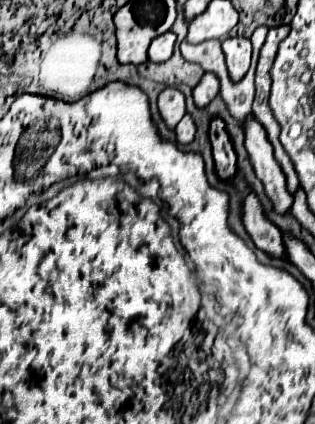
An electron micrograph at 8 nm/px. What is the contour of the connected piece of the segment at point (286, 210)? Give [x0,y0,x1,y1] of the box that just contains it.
[246,116,292,214]

